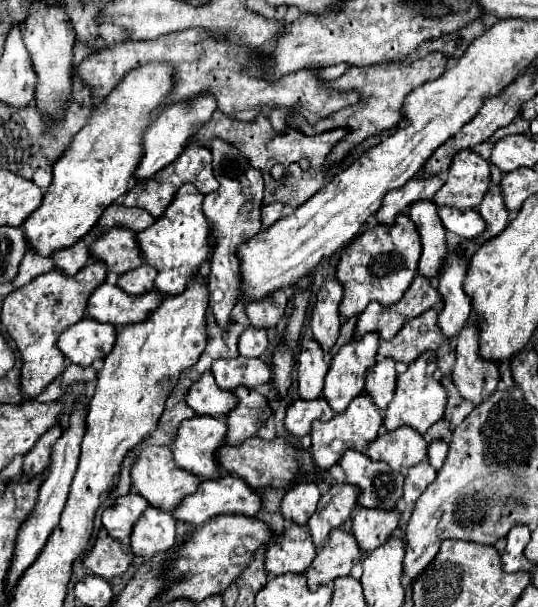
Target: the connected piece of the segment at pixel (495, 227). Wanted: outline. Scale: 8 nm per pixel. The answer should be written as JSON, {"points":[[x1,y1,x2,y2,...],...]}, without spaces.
{"points":[[493,185,493,187,489,189,489,193,483,197,483,201,481,201,481,205,477,207,477,211,479,211,479,215,485,219,487,229,485,229,479,237,473,239,475,243,485,243,485,241,497,237,497,235,507,227,509,211,507,211,505,205,503,205,503,197,501,197,501,193,499,193,499,185]]}

